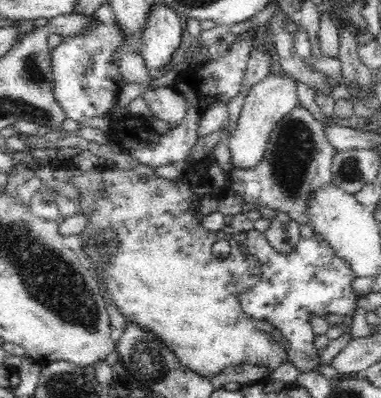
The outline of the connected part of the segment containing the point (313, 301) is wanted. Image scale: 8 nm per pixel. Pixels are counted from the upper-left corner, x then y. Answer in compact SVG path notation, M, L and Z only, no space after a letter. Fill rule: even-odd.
M301 224L300 232L297 248L289 255L274 250L267 241L265 232L254 229L243 235L248 247L247 255L259 258L263 274L257 285L238 294L238 303L241 304L242 312L251 319L271 322L275 328L281 328L289 342L288 360L299 371L314 371L320 364L320 351L313 345L315 334L309 324L309 314L317 314L322 318L327 314L353 316L360 297L352 289L357 274L353 273L349 262L337 256L321 234L310 225Z

